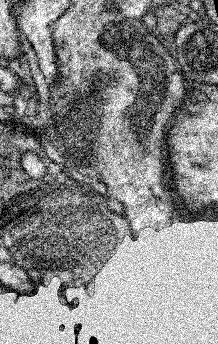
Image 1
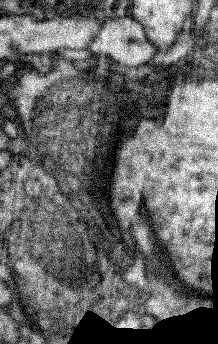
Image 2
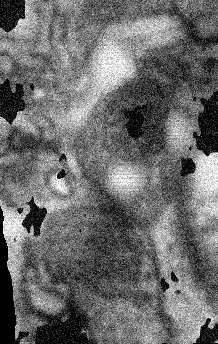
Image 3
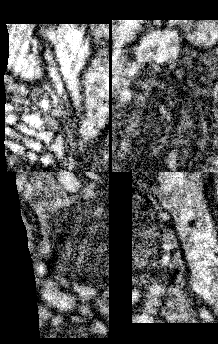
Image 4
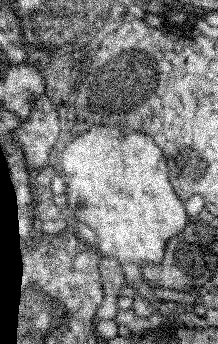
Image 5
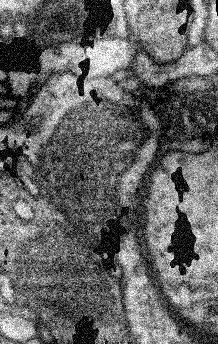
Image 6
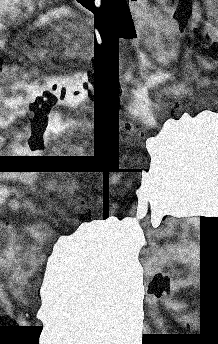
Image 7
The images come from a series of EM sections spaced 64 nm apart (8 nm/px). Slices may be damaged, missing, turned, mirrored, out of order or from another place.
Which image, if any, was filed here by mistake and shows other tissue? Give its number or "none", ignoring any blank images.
5

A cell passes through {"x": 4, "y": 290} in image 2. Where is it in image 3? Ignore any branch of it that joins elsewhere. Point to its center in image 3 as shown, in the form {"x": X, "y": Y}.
{"x": 47, "y": 302}

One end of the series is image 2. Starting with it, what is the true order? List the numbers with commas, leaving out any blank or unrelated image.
2, 7, 6, 3, 4, 1

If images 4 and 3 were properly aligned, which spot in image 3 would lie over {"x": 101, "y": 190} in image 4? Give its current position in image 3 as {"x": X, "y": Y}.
{"x": 91, "y": 195}

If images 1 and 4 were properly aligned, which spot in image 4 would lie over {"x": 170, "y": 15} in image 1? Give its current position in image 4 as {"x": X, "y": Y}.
{"x": 207, "y": 64}

